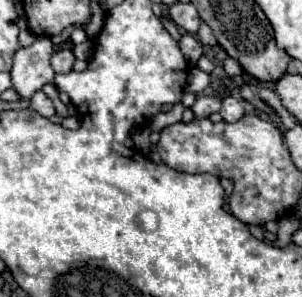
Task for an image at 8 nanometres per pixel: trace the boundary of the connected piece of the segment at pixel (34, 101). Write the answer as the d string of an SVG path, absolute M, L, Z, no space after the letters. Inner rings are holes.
M38 90L32 98L30 98L30 106L38 112L38 114L42 114L44 118L50 118L50 116L54 116L54 106L52 106L52 100L42 92L42 90Z

